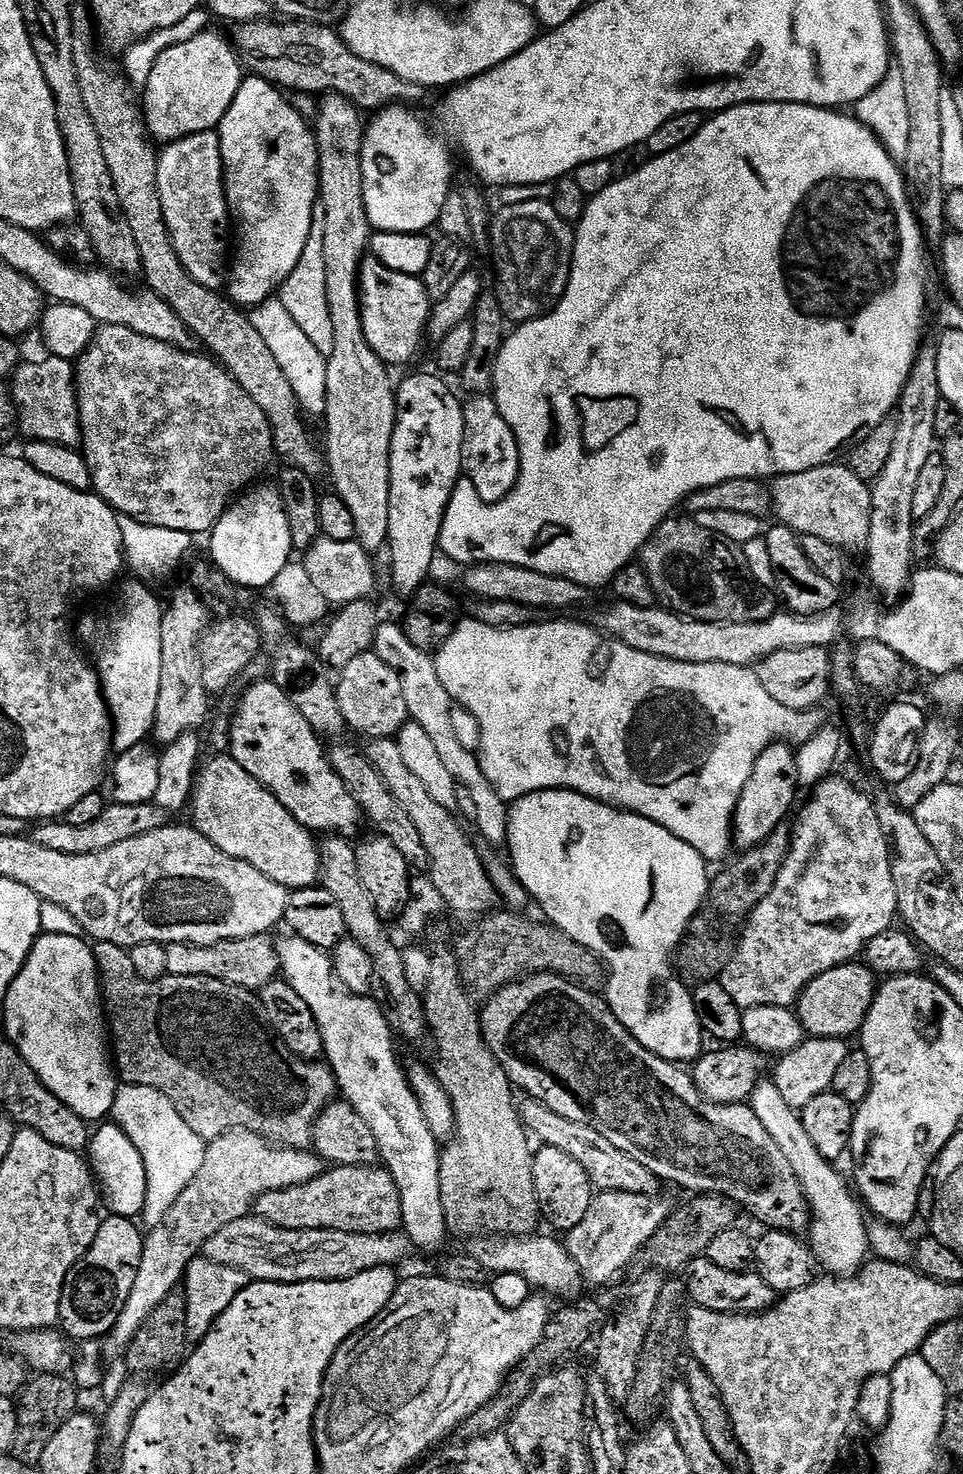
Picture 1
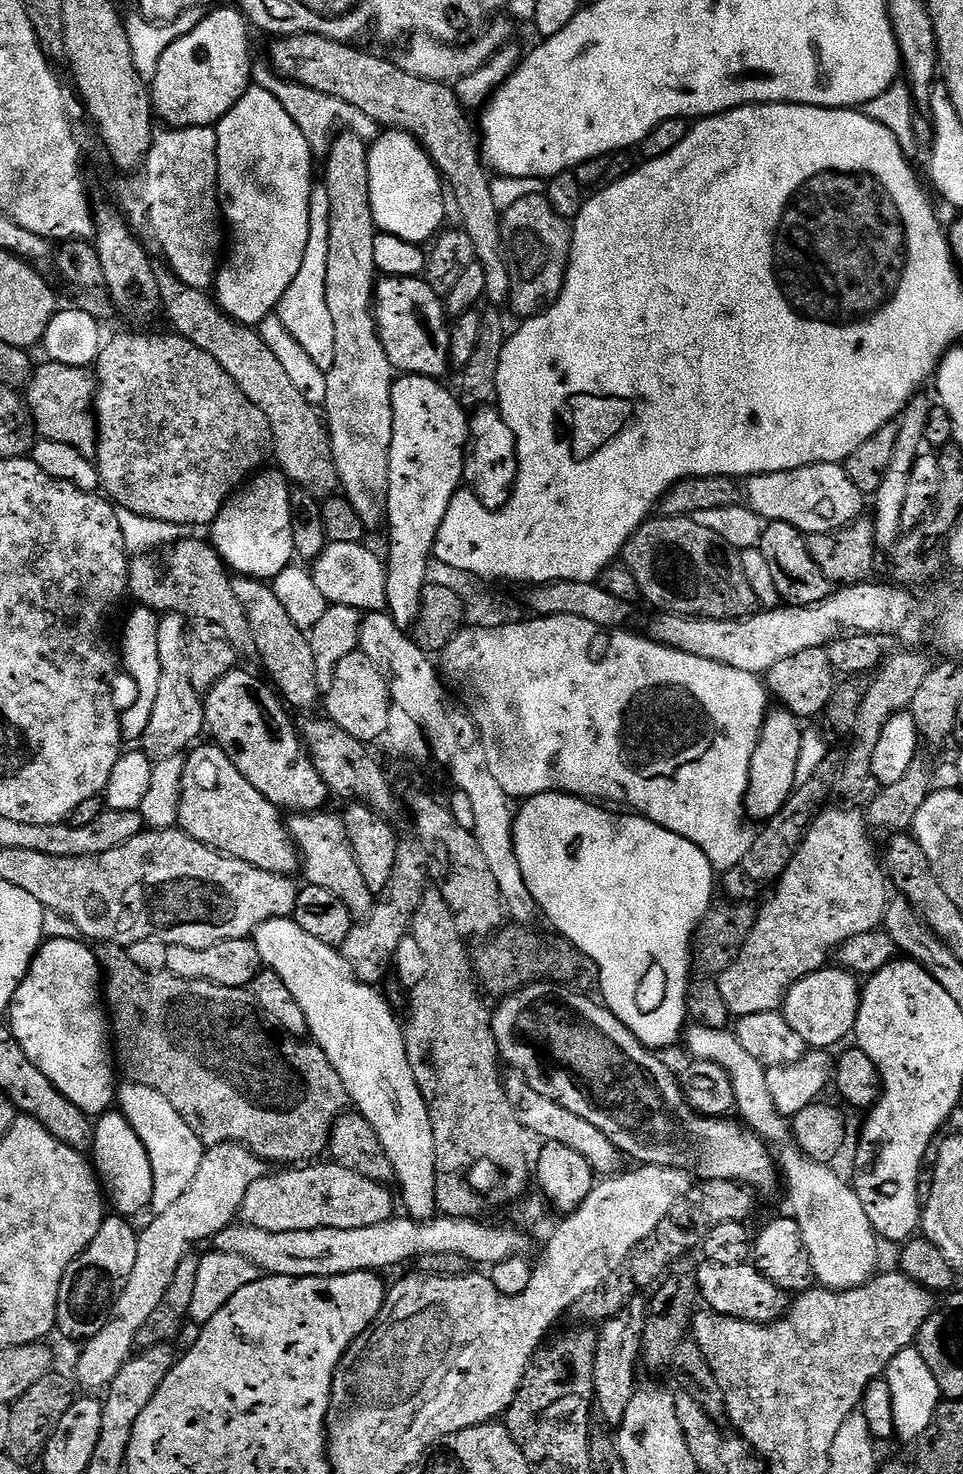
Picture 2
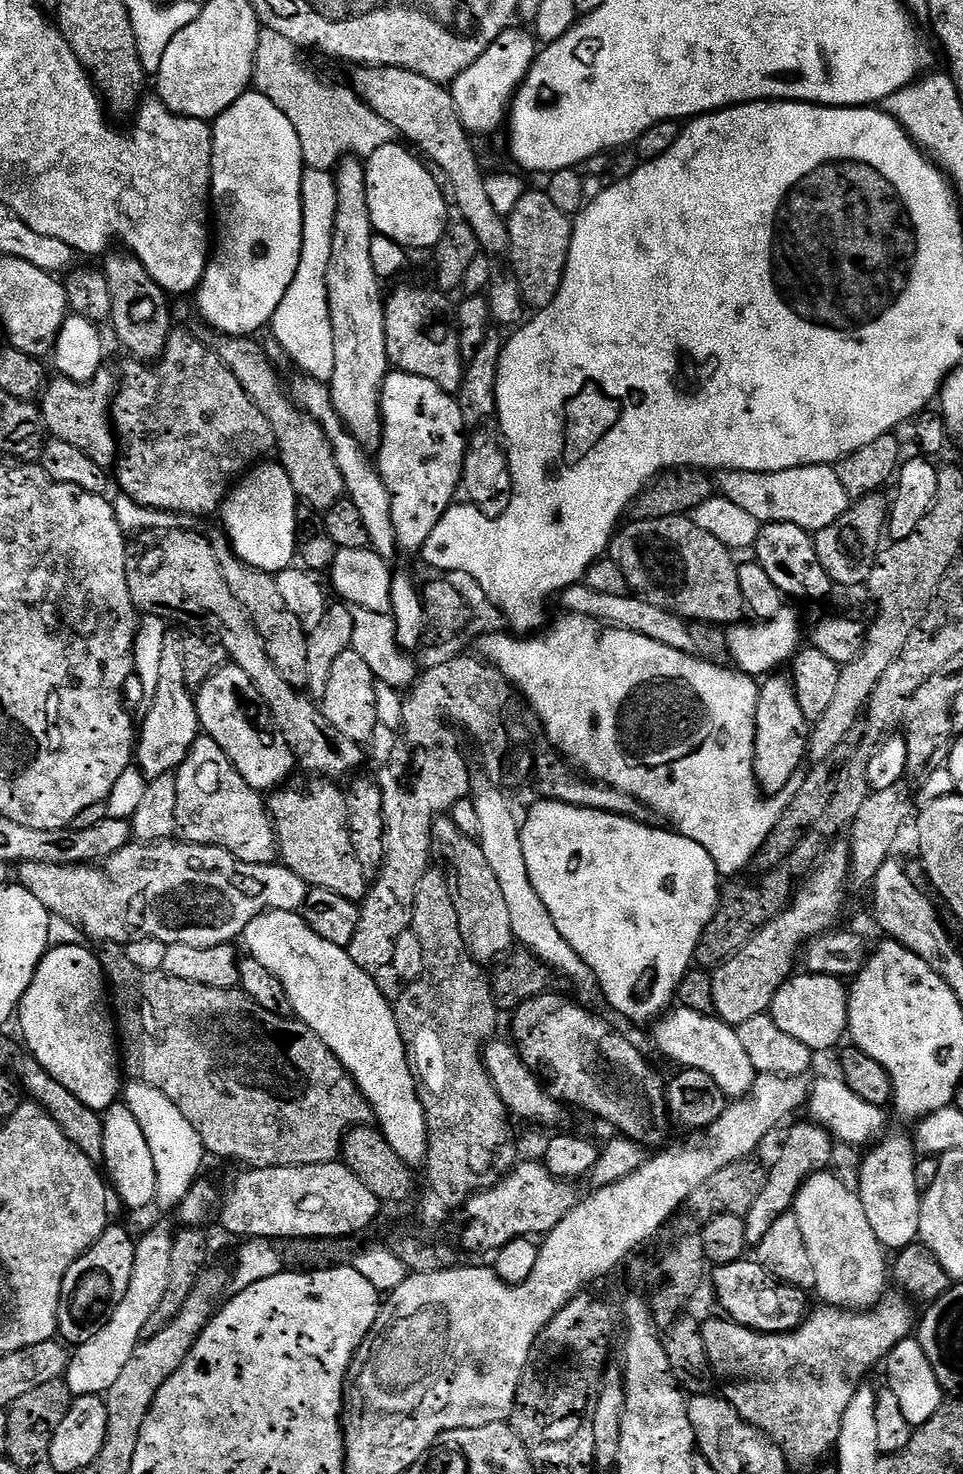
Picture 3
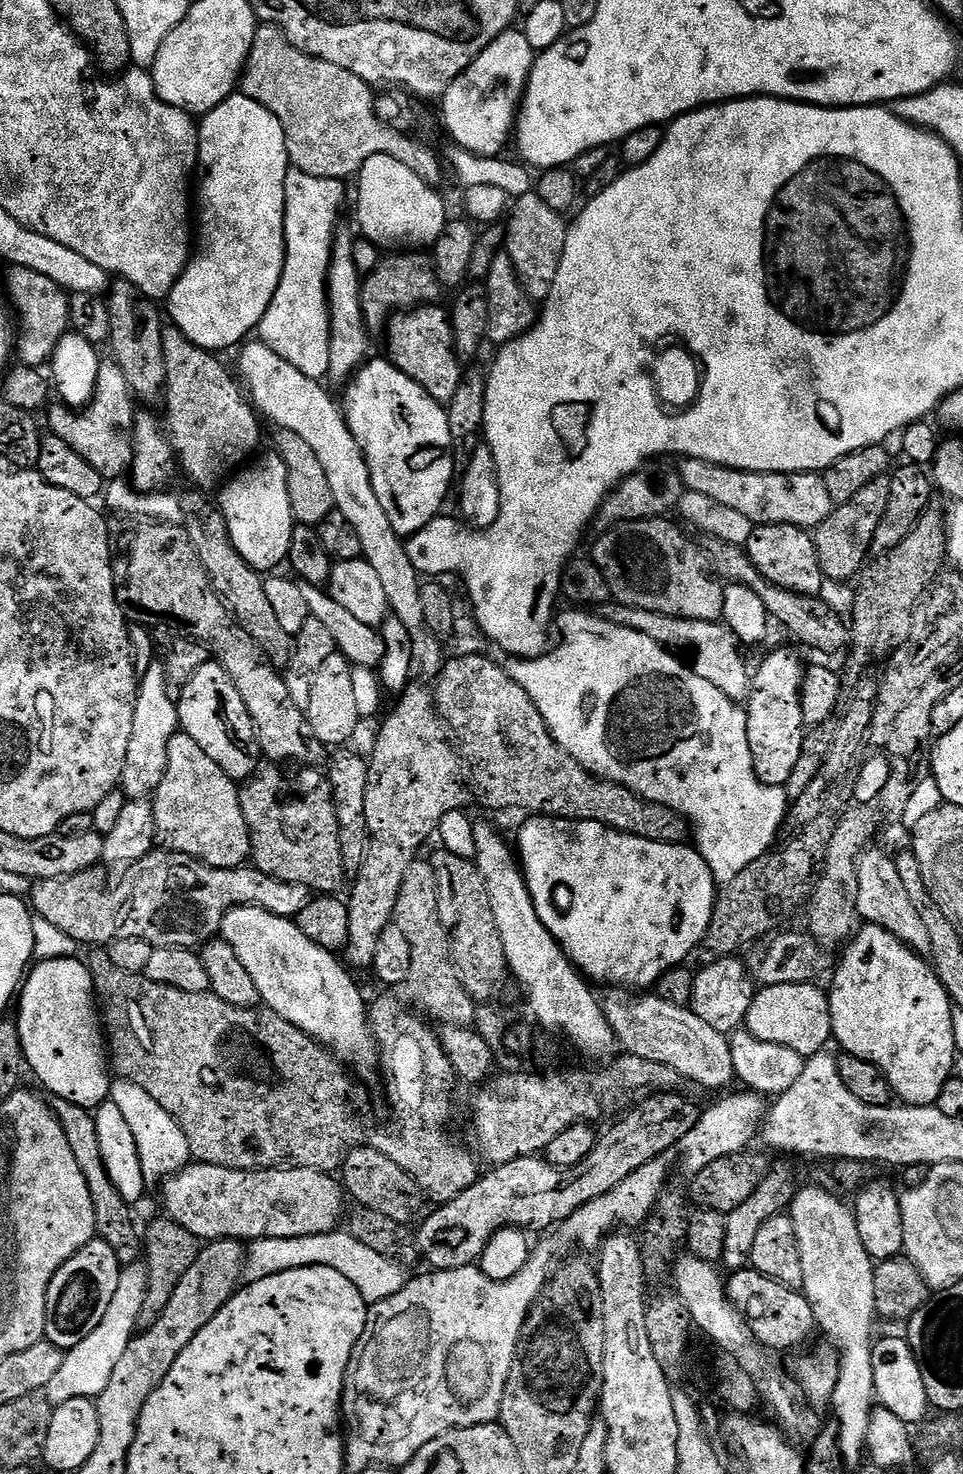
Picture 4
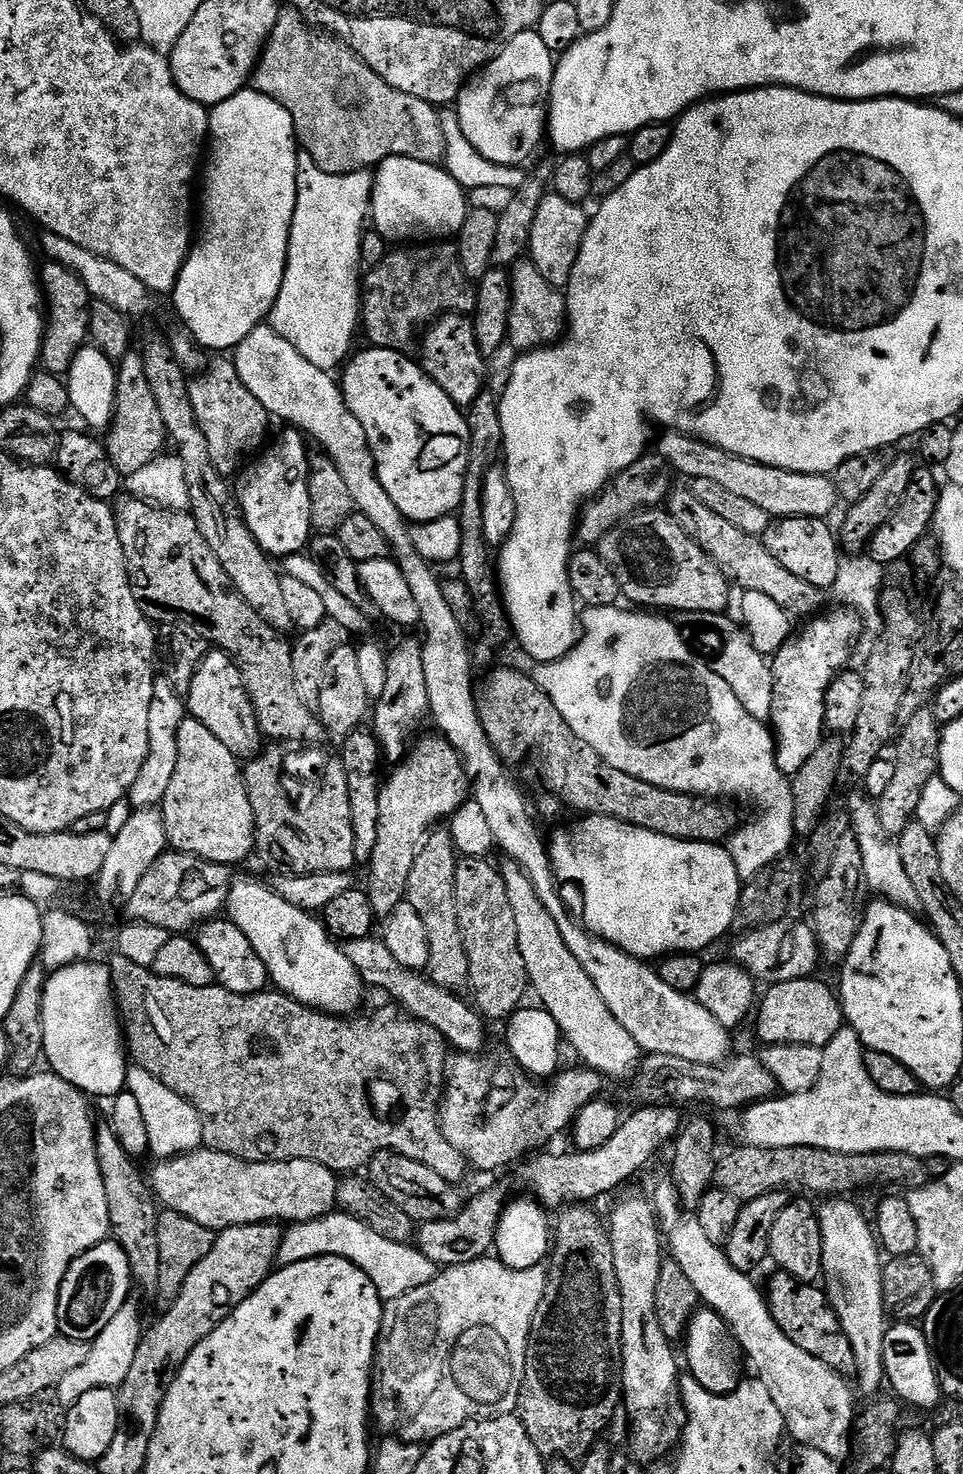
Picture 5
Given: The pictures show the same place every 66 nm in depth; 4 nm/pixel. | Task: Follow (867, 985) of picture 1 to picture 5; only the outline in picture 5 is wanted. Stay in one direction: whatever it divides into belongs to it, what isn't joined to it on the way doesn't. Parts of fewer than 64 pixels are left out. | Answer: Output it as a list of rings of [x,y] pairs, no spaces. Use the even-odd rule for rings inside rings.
[[[819,978],[773,983],[764,1001],[759,1001],[756,1016],[756,1032],[769,1044],[805,1044],[823,1050],[838,1034],[845,1023],[844,1010],[840,1006],[839,995],[832,992]]]

